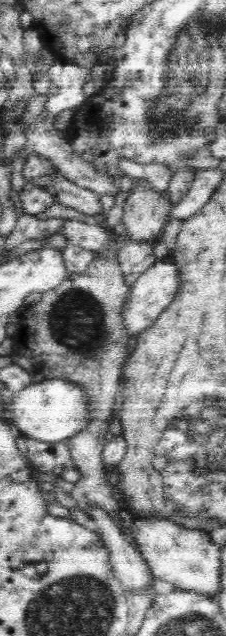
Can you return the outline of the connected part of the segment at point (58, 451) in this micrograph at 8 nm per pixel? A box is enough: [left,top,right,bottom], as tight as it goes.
[26,439,81,483]

